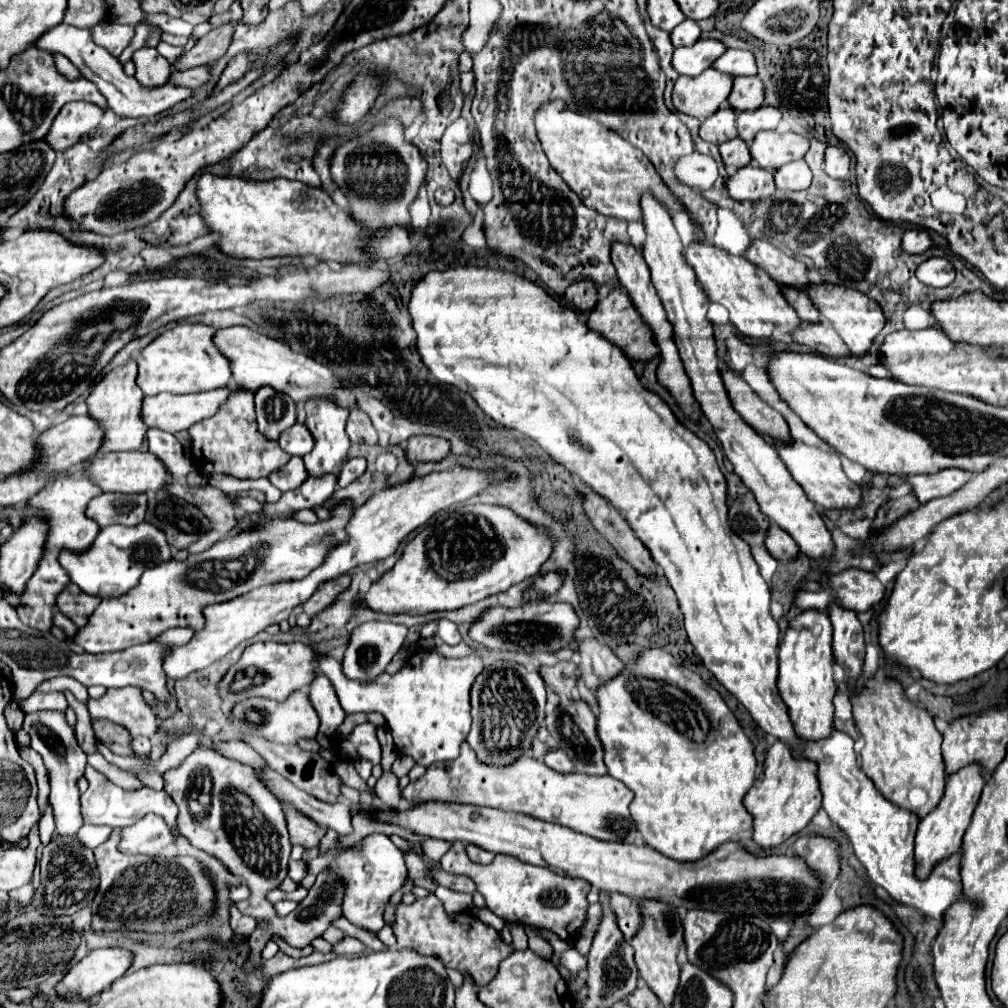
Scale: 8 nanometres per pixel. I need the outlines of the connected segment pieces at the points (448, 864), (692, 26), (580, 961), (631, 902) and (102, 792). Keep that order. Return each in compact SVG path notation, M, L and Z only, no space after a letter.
M454 842L452 848L442 856L440 866L452 874L466 874L474 880L476 888L484 894L486 906L500 916L504 922L534 926L540 930L550 930L558 934L564 942L574 946L578 930L588 918L588 882L580 878L558 876L548 868L524 864L518 858L496 854L490 864L476 864L466 856L466 850L460 842Z
M692 20L680 22L670 34L670 40L674 46L692 46L698 38L700 38L700 28Z
M574 948L564 950L564 952L558 956L558 962L560 962L560 966L564 966L566 970L570 970L572 974L586 970L586 958L580 956L578 950L574 950Z
M612 894L608 896L608 902L616 914L616 922L620 932L624 934L624 938L632 938L632 934L638 930L640 926L640 906L636 906L636 898L624 896L624 894Z
M86 766L84 770L84 778L88 780L88 790L80 796L80 806L82 806L82 818L84 824L96 824L96 826L110 826L110 828L122 828L122 826L130 826L134 822L138 822L146 812L154 812L158 816L162 816L168 826L172 826L172 832L176 832L176 816L178 816L178 808L174 804L172 798L168 798L168 794L164 790L156 792L148 786L144 786L138 792L126 792L120 786L116 786L114 782L110 782L102 772L94 770L92 766Z

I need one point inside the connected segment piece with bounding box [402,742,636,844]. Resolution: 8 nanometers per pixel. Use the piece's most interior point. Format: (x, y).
(595, 805)

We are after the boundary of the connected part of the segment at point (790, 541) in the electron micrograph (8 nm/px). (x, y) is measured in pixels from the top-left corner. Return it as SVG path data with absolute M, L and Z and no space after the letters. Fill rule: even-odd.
M770 524L764 544L766 544L768 552L776 560L782 560L782 562L786 562L786 560L790 560L790 558L794 558L798 554L798 544L794 542L794 538L776 524Z

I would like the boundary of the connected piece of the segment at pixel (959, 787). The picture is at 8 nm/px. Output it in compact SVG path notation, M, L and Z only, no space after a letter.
M966 766L958 774L950 776L950 782L944 790L940 804L926 818L920 820L918 832L916 832L916 850L914 850L916 876L920 880L928 878L928 874L932 872L932 868L938 862L950 858L952 854L956 854L960 850L962 836L970 824L970 818L972 818L972 812L980 800L982 788L984 788L984 776L982 776L980 768L978 766Z

